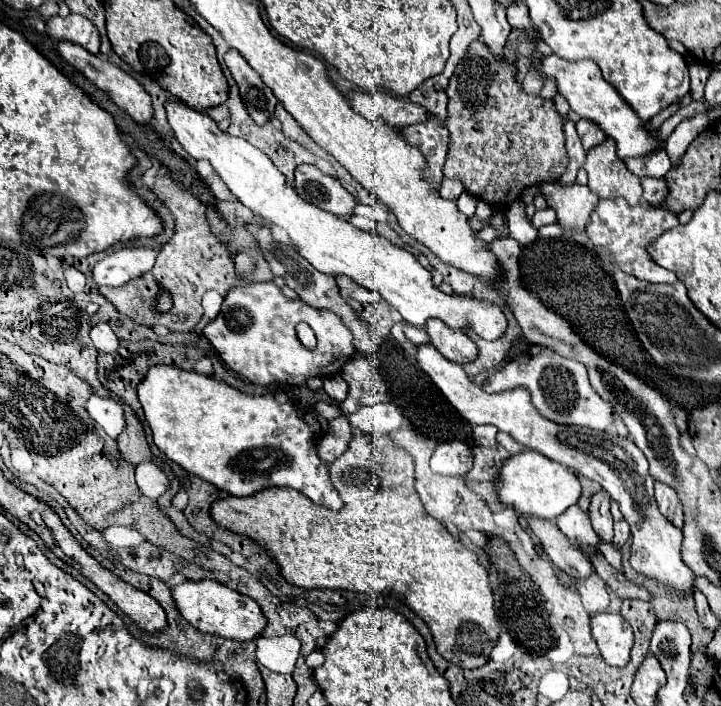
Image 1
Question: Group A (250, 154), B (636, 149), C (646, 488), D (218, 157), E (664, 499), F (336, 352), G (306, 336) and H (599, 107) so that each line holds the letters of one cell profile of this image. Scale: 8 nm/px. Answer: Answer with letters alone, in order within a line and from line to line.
A D
B H
C
E
F
G

